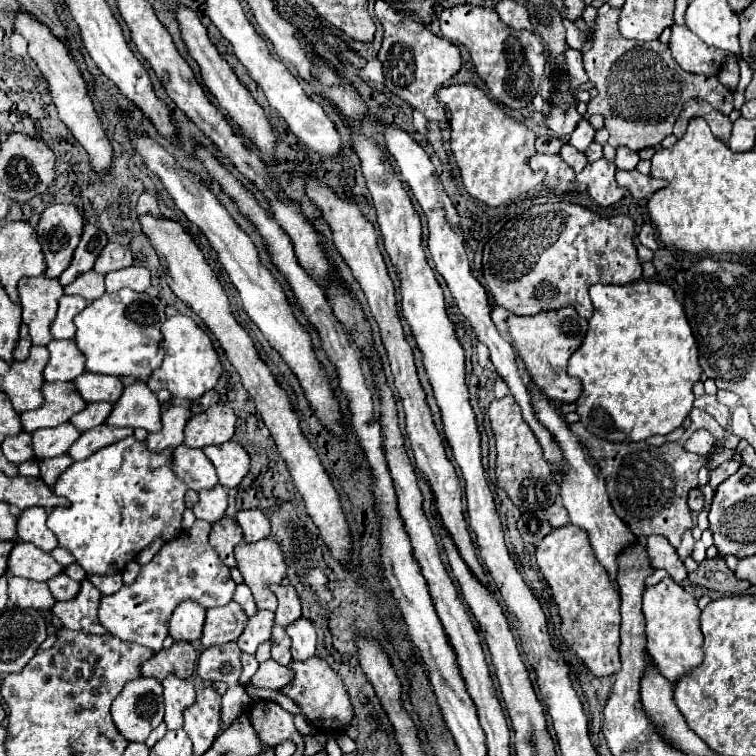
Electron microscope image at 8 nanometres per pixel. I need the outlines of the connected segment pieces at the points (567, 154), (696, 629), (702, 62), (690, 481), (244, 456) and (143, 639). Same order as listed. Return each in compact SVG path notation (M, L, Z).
M568 143L560 149L560 157L562 157L562 161L566 161L566 163L574 169L574 173L580 173L580 171L582 171L582 167L588 163L586 155L584 155L584 153L580 153L578 149L572 149Z
M672 577L662 579L660 583L646 587L644 591L644 605L642 605L644 617L646 617L646 641L648 641L648 653L656 661L660 673L670 681L676 683L680 675L684 675L688 669L700 665L702 661L702 631L700 631L700 609L696 605L696 599L688 595Z
M674 25L672 37L668 43L674 59L682 65L684 71L698 73L698 75L718 75L722 65L728 61L728 51L704 45L688 27Z
M696 407L690 411L690 419L692 425L686 429L684 437L674 443L664 443L662 447L648 445L646 441L608 443L588 433L580 423L570 425L572 435L586 443L590 457L600 467L616 515L636 533L638 539L644 539L648 535L664 535L672 547L678 547L684 531L694 527L686 497L692 487L698 487L698 469L708 463L708 457L690 453L682 445L696 429L708 429L716 437L716 445L720 445L724 439L724 429L714 421L712 415Z
M226 441L224 445L214 445L214 447L202 449L202 451L206 453L206 457L216 467L220 485L226 487L226 489L236 487L250 469L248 453L236 441Z
M196 519L192 529L180 533L176 541L168 541L152 557L150 563L142 565L140 575L134 583L122 585L114 595L104 595L98 609L100 625L108 629L110 635L144 645L154 653L162 649L162 641L168 635L168 621L174 607L184 599L194 599L206 609L222 607L232 601L236 583L230 577L230 569L222 563L216 551L208 543L210 523Z

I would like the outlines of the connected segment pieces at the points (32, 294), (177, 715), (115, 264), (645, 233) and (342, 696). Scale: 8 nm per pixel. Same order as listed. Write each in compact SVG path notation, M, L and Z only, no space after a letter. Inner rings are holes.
M44 275L22 277L18 283L18 295L22 305L22 321L30 329L34 345L48 345L52 341L50 323L56 317L58 299L64 295L56 279Z
M170 673L162 681L162 687L164 687L164 707L166 707L164 723L168 725L168 729L180 729L182 711L192 705L196 697L196 689L188 679L180 679L174 673Z
M108 243L100 251L100 255L98 255L98 259L94 263L94 271L106 275L108 271L116 271L116 269L128 267L132 263L134 263L134 257L132 257L132 253L130 253L128 247L120 245L120 243Z
M652 225L642 227L642 231L638 233L638 239L640 239L640 243L642 243L644 247L648 247L648 249L652 249L652 251L658 249L658 243L656 243L656 237L654 237L654 229L652 229Z
M316 655L306 661L292 661L290 669L294 671L294 677L288 685L280 689L280 693L290 697L302 709L302 715L314 727L318 727L318 733L344 733L354 717L354 711L348 693L344 693L344 687L338 683L338 675L334 673L334 669Z

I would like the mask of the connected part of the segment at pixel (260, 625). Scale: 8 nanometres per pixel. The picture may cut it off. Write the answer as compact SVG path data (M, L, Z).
M260 609L256 615L248 617L248 625L238 639L238 645L244 653L256 653L258 645L270 639L270 629L274 625L274 613Z

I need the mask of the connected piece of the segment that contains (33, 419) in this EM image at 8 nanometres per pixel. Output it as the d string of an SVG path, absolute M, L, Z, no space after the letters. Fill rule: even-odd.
M46 381L42 385L42 395L44 395L42 407L20 413L22 427L28 433L34 433L36 429L44 429L44 427L62 425L74 413L78 413L86 407L86 401L80 397L80 393L76 391L76 387L72 383L64 383L64 381L48 383Z

